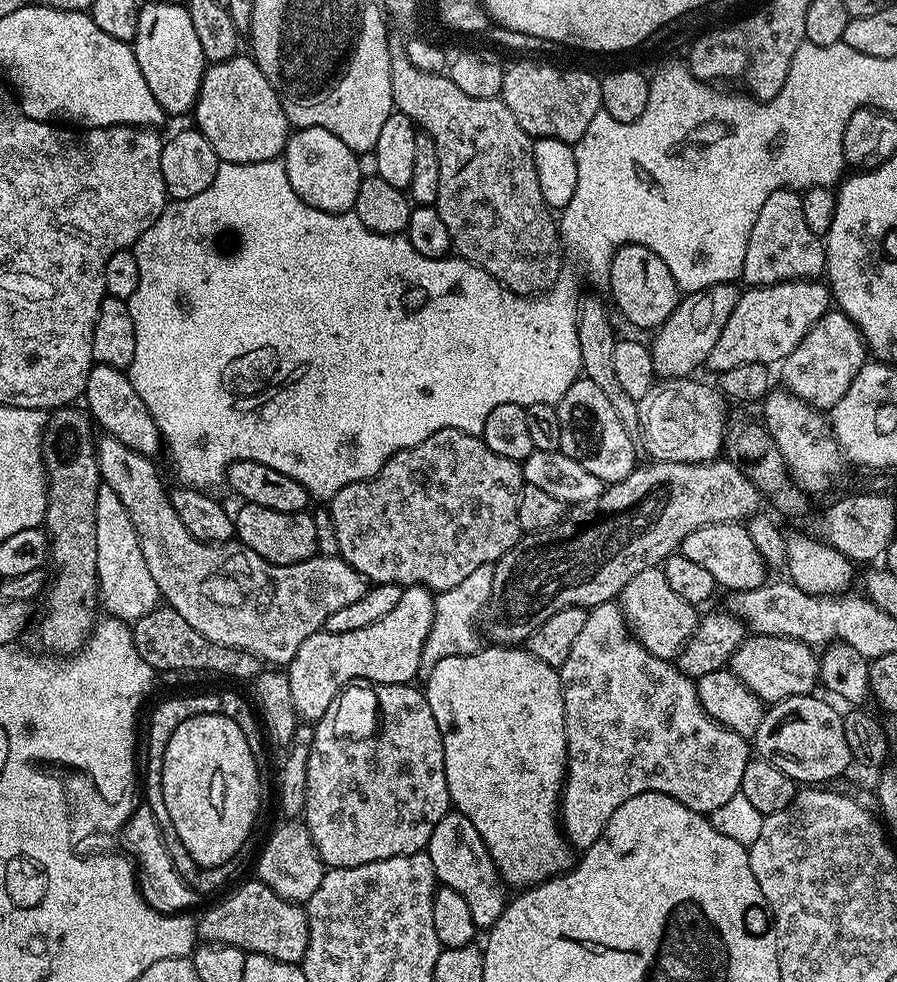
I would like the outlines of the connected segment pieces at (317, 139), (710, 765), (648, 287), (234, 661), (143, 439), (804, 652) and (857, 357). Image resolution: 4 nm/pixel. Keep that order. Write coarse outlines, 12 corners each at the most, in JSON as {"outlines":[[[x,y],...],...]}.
{"outlines":[[[321,128],[293,131],[282,159],[304,204],[355,209],[357,153]],[[588,612],[558,670],[562,820],[589,848],[630,798],[710,814],[739,793],[745,737]],[[628,244],[610,269],[612,300],[655,330],[680,305],[670,266]],[[150,610],[131,625],[154,670],[193,668],[248,676],[251,652],[206,638],[178,610]],[[101,364],[83,399],[107,435],[149,458],[160,427],[121,369]],[[745,635],[726,668],[768,706],[809,695],[817,653],[786,636]],[[845,312],[818,318],[780,361],[801,405],[830,410],[866,363]]]}

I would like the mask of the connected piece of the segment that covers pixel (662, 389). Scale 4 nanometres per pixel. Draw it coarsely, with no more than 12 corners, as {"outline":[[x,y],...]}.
{"outline":[[697,378],[660,380],[642,401],[652,457],[721,455],[724,404]]}

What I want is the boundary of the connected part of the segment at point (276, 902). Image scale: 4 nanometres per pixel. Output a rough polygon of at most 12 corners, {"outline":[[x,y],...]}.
{"outline":[[252,878],[198,916],[212,946],[300,964],[308,913]]}

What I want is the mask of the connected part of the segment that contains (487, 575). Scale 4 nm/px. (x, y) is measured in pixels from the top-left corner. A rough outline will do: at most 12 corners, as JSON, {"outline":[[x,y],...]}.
{"outline":[[483,564],[433,599],[417,677],[480,646],[474,624],[494,586]]}

